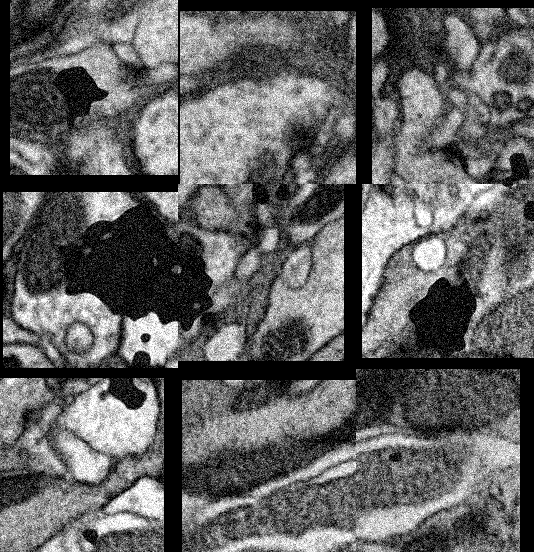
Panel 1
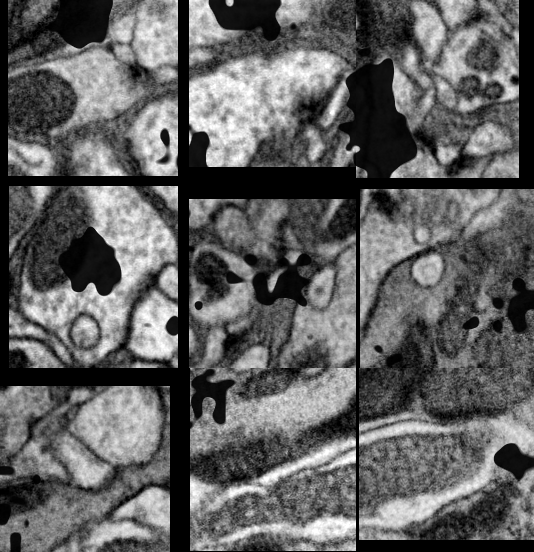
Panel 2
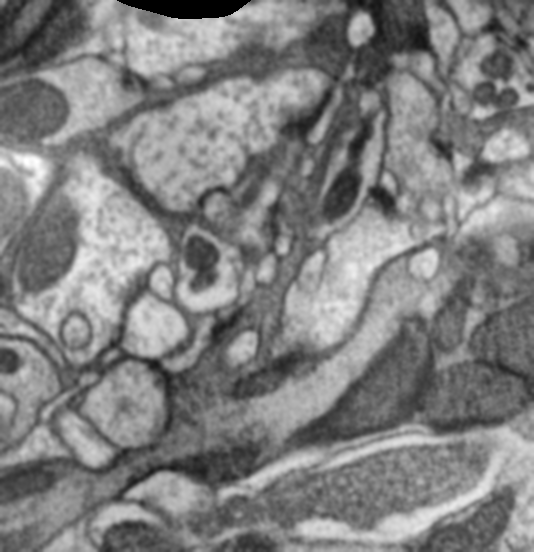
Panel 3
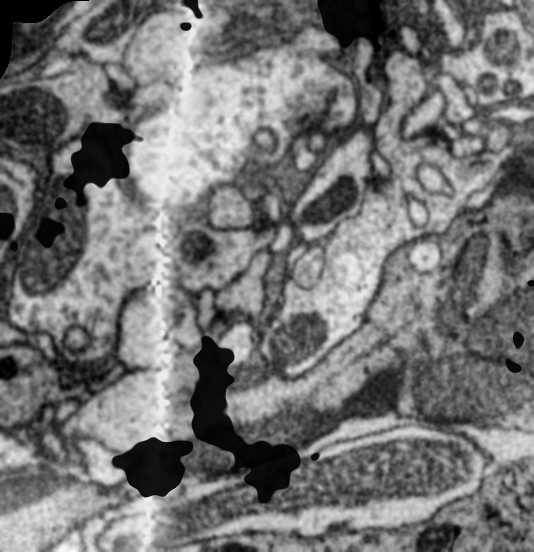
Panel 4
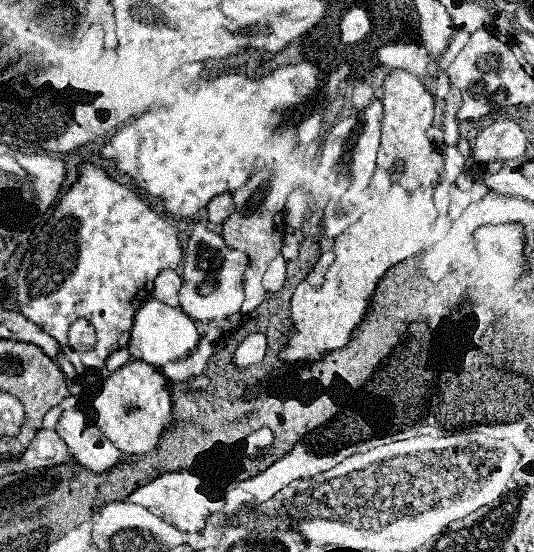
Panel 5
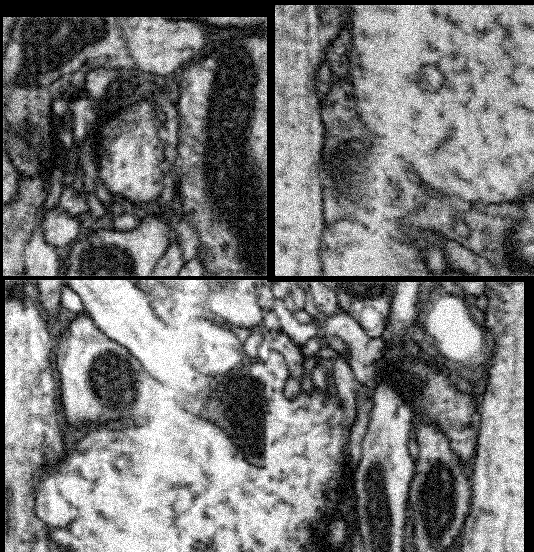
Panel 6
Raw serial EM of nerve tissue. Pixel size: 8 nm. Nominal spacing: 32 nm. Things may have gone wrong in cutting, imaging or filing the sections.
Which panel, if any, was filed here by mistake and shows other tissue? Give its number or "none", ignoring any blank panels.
6

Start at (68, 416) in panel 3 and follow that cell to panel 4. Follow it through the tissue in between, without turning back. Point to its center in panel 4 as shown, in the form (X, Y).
(104, 467)

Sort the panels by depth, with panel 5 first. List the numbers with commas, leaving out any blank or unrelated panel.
5, 3, 2, 1, 4

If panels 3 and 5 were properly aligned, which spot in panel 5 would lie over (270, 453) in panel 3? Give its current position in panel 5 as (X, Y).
(277, 457)

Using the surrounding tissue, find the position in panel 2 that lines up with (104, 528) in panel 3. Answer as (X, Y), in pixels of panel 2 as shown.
(95, 545)

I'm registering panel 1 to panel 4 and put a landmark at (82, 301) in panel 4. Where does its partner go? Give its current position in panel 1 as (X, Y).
(84, 299)

